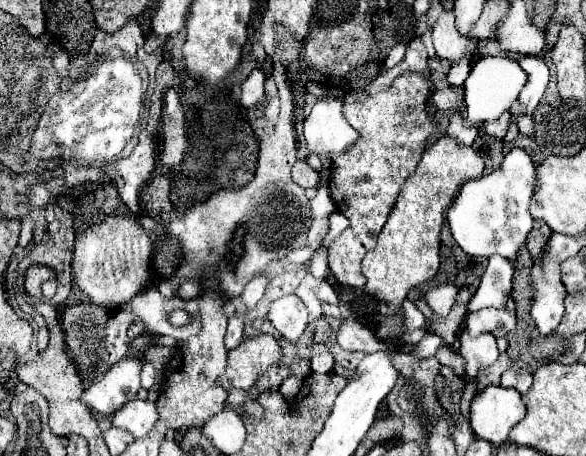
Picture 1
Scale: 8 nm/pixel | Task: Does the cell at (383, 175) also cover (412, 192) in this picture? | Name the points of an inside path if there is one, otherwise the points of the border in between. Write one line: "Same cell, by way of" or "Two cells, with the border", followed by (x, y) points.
Two cells, with the border (379, 236), (383, 226), (387, 223), (395, 202), (397, 202), (404, 183), (415, 172), (417, 164), (426, 148)

